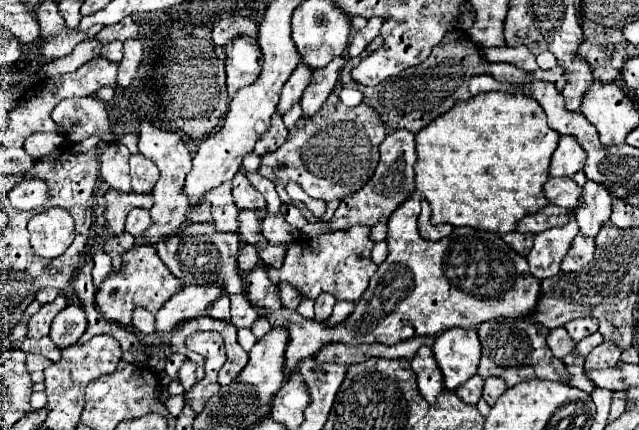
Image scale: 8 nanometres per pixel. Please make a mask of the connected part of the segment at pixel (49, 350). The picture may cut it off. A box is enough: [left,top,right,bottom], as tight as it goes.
[21,336,61,362]

